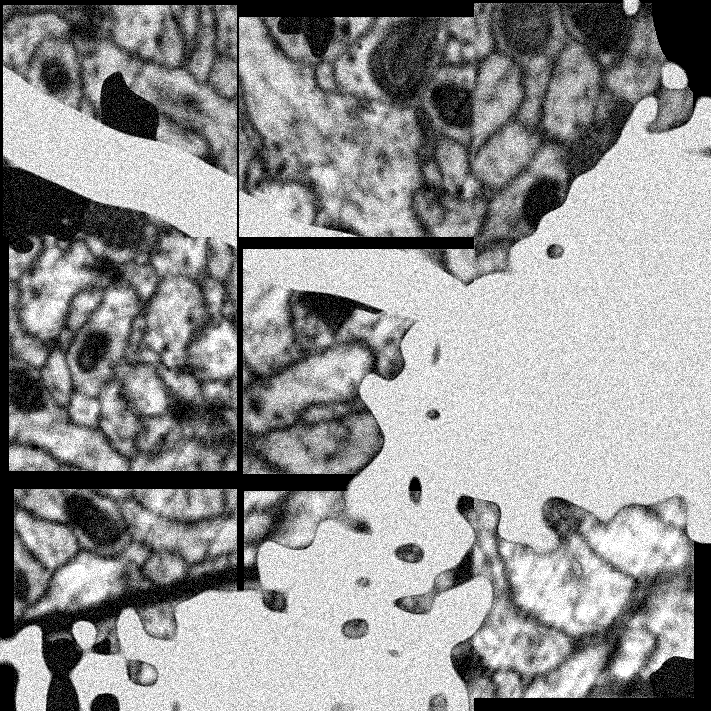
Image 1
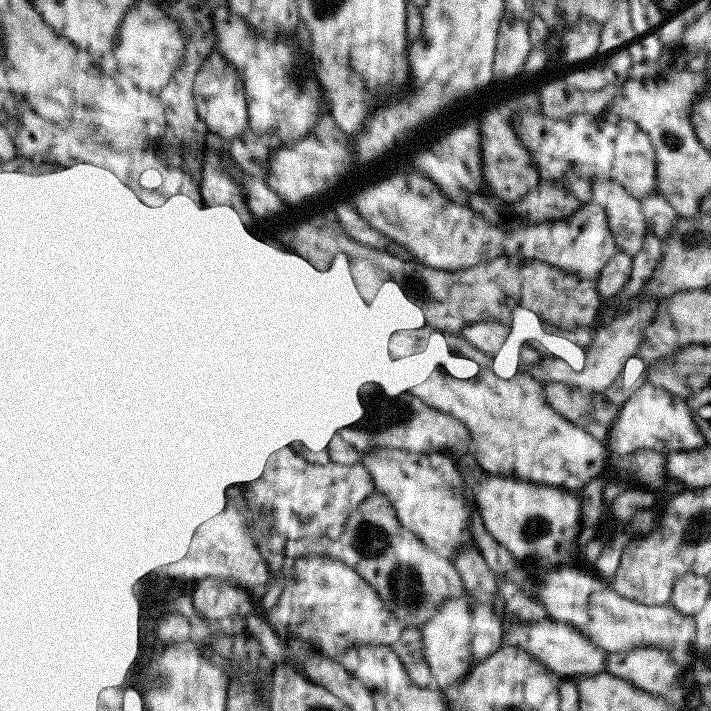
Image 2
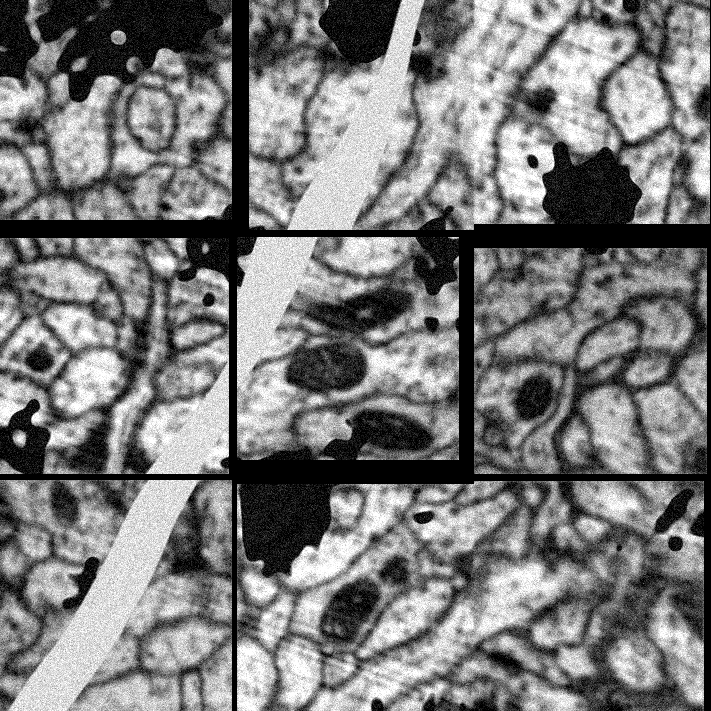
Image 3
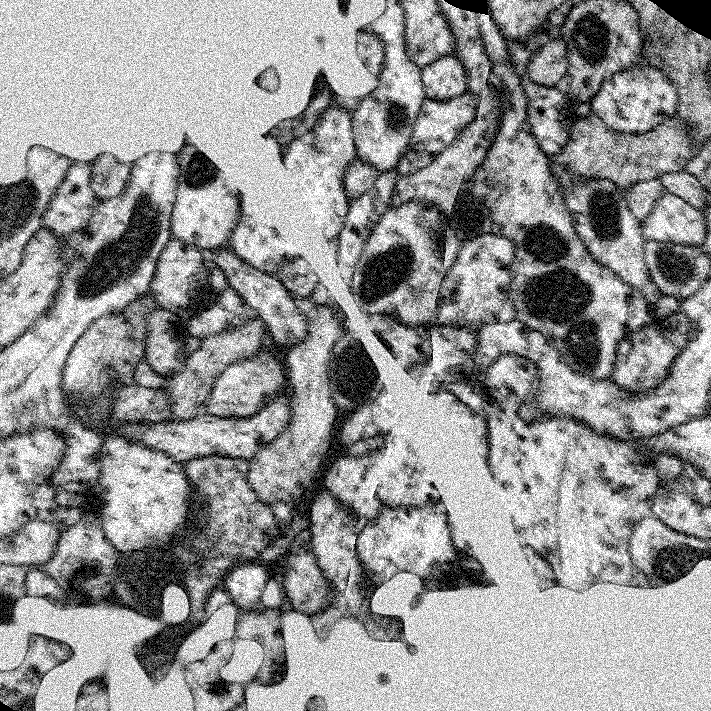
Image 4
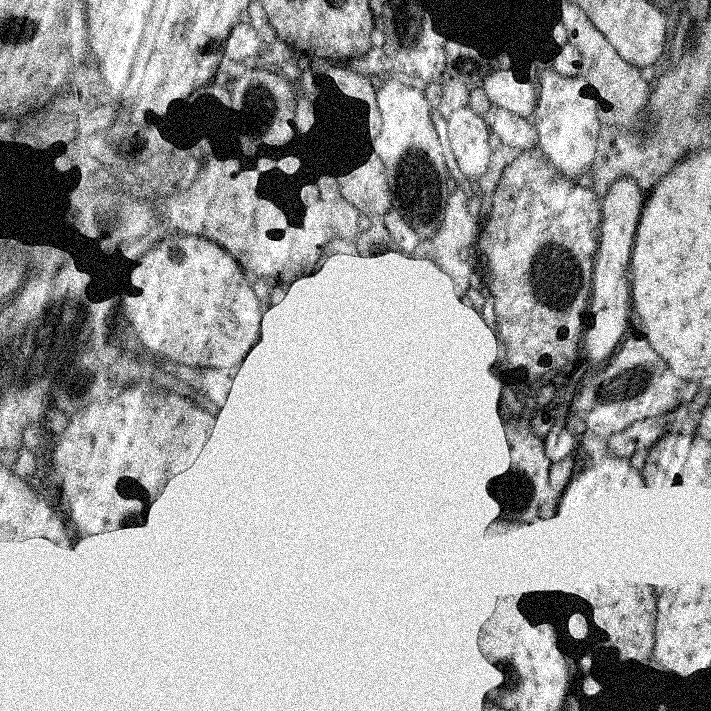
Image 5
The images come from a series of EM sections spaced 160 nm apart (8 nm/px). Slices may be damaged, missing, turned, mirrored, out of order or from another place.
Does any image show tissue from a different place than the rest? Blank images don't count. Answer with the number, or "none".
5

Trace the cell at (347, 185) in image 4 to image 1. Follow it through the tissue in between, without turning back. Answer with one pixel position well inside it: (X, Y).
(161, 574)

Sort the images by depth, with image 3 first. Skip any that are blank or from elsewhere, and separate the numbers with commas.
3, 2, 1, 4

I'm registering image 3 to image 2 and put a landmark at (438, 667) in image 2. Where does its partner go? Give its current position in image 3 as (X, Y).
(320, 679)

